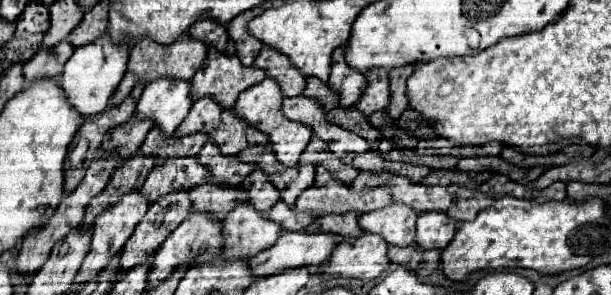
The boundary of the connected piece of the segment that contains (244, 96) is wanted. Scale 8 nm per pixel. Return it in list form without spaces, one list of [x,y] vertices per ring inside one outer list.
[[[264,78],[260,84],[250,86],[248,90],[244,90],[238,96],[238,102],[234,104],[234,112],[248,118],[248,122],[252,126],[258,126],[262,132],[270,134],[270,142],[274,144],[274,152],[276,152],[278,160],[284,162],[284,166],[296,166],[298,160],[300,160],[300,154],[304,152],[306,144],[310,142],[314,130],[304,122],[288,120],[282,114],[282,100],[284,100],[284,94],[282,94],[278,82],[274,78]]]

